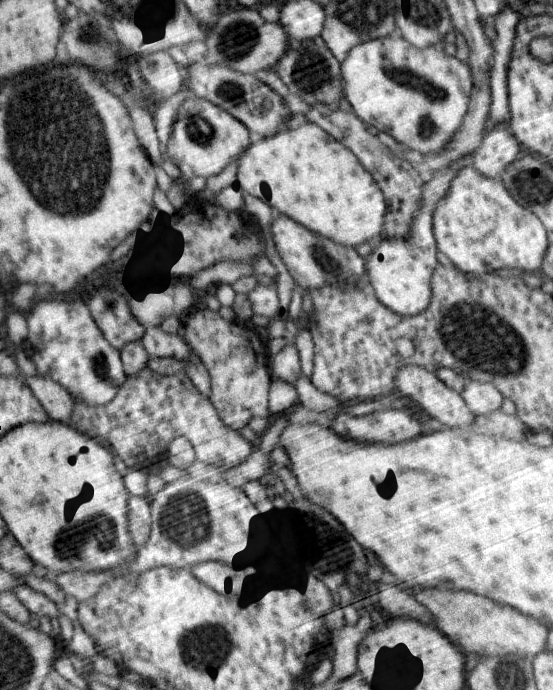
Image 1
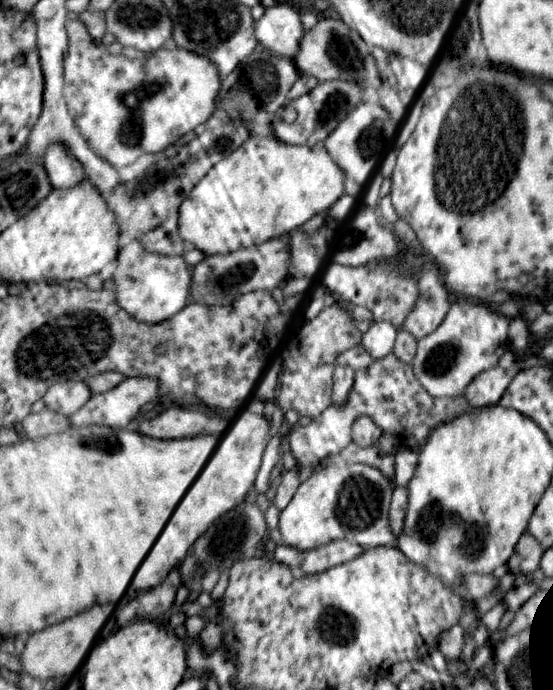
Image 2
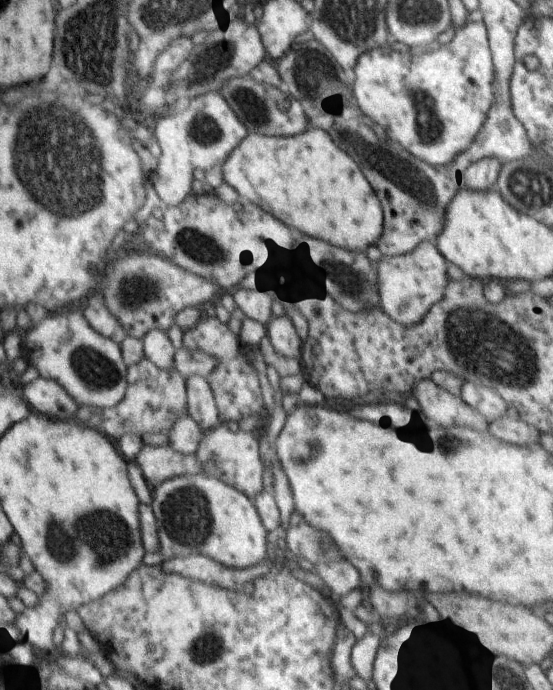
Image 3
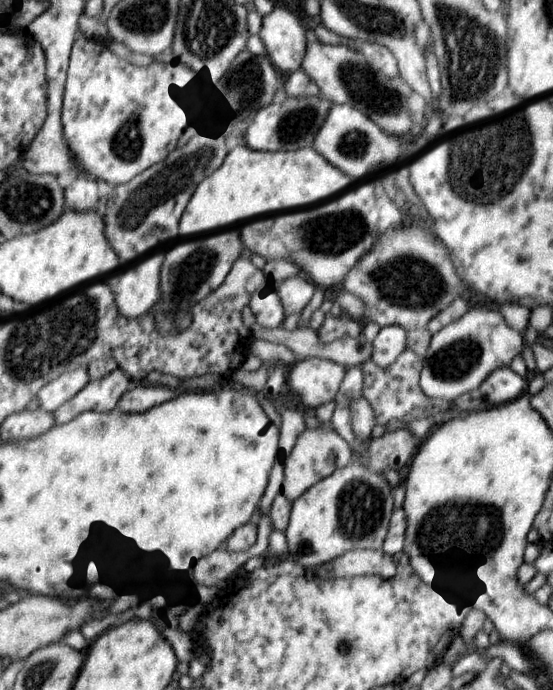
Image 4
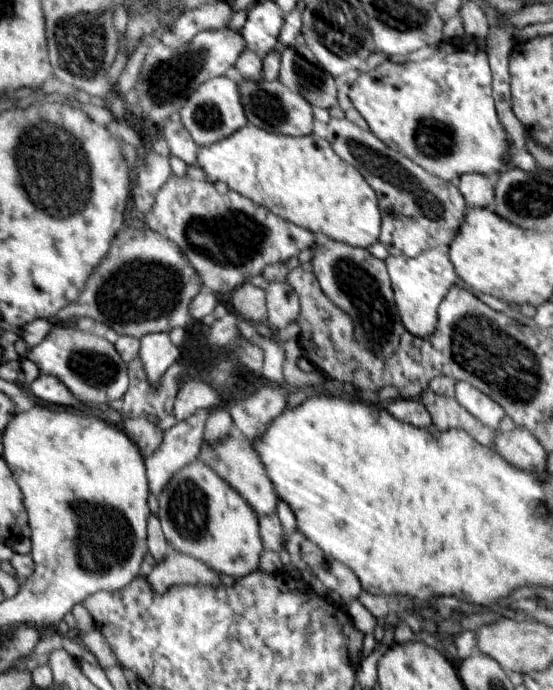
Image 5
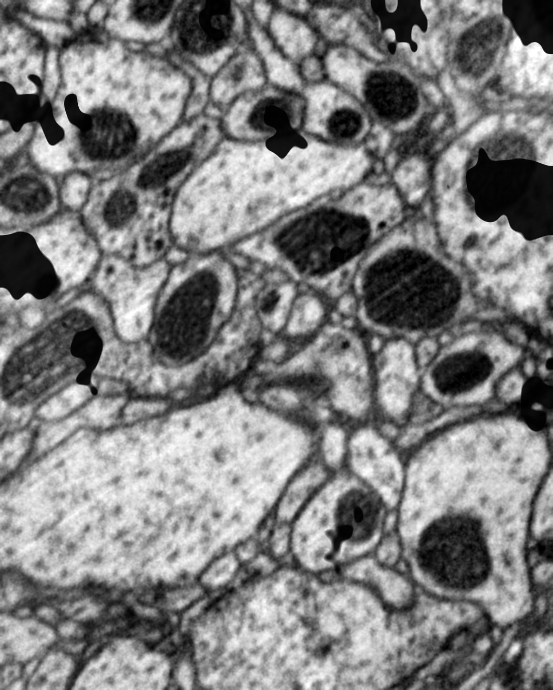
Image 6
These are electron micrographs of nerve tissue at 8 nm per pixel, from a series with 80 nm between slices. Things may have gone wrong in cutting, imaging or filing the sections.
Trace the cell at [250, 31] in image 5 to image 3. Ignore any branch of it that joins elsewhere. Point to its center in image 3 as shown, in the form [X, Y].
[285, 18]

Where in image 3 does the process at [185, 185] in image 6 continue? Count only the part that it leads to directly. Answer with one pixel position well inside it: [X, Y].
[305, 181]

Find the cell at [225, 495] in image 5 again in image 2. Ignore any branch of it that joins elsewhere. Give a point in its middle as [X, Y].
[352, 503]

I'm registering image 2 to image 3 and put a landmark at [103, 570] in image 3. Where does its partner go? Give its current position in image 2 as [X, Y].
[435, 562]

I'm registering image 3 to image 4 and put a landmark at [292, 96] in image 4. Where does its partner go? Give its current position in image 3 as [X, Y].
[266, 83]

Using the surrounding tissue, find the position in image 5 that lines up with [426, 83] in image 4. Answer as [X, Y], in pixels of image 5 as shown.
[133, 61]

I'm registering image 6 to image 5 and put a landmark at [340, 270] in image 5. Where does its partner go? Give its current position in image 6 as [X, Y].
[214, 280]

